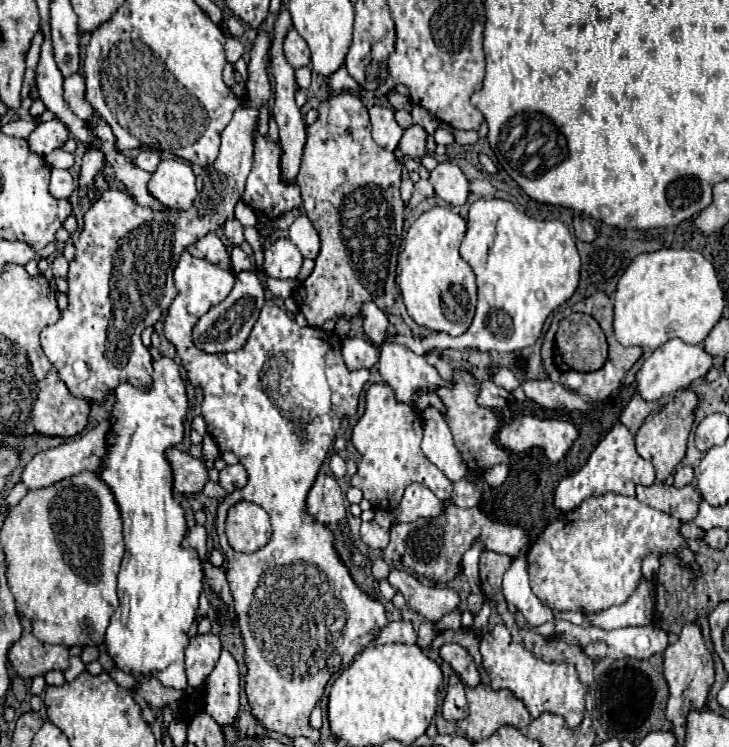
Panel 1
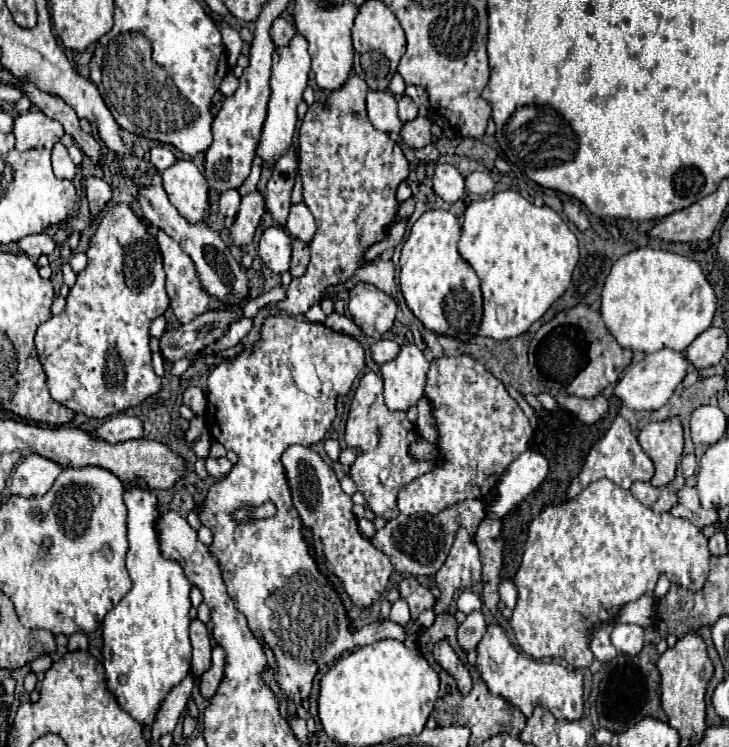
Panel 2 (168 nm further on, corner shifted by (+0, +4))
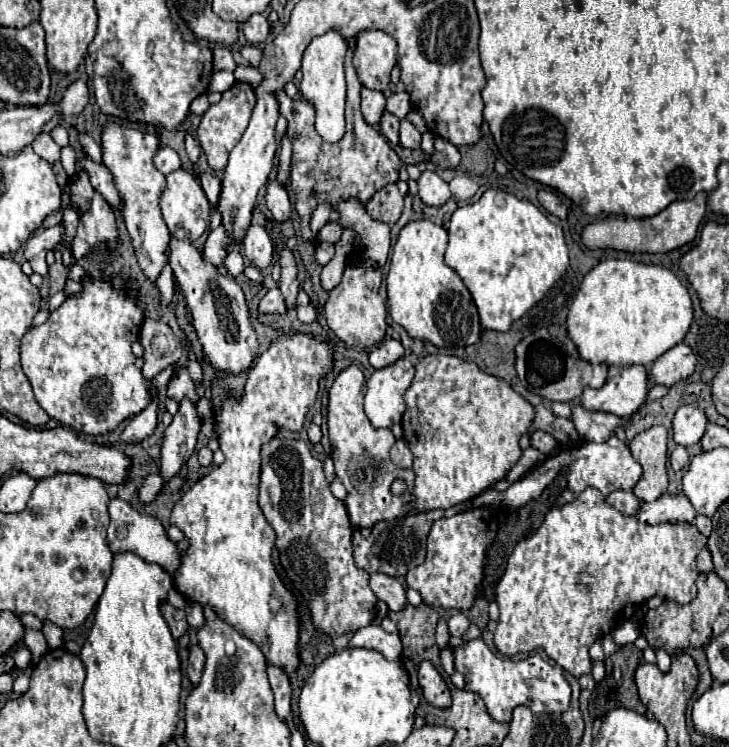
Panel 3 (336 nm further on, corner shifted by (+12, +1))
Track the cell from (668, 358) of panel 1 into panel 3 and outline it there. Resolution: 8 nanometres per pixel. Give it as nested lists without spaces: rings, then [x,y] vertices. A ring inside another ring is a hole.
[[[642,365],[620,367],[615,373],[617,374],[608,378],[606,384],[602,388],[598,388],[598,390],[584,388],[584,392],[580,394],[580,398],[576,402],[556,402],[552,406],[554,414],[562,416],[562,418],[570,418],[572,406],[580,404],[580,406],[584,406],[586,410],[592,410],[592,412],[600,410],[600,412],[610,412],[610,414],[622,416],[622,418],[630,418],[646,400],[646,394],[648,394],[648,374],[646,374],[646,370],[644,370]]]

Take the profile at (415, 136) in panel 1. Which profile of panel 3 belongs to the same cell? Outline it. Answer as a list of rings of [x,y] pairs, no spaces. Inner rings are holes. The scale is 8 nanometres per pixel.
[[[402,120],[400,124],[400,144],[410,150],[420,148],[420,132],[408,120]]]

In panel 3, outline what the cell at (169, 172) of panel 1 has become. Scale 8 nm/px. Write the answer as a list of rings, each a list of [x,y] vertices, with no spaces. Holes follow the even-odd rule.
[[[182,168],[168,174],[166,182],[168,184],[166,184],[166,190],[162,194],[160,208],[162,208],[162,216],[164,216],[172,236],[178,240],[188,240],[188,242],[198,240],[208,228],[208,220],[210,220],[210,212],[212,212],[212,204],[208,202],[200,182],[190,172],[186,172]]]

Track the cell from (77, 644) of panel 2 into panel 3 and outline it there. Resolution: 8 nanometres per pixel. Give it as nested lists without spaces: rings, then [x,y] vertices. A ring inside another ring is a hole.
[[[42,622],[42,632],[44,632],[44,636],[46,636],[46,642],[48,642],[48,646],[50,648],[60,648],[62,646],[62,630],[56,626],[56,624],[52,624],[52,622]]]

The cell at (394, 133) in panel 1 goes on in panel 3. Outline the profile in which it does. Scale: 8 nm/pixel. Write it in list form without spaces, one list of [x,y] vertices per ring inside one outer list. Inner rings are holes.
[[[362,88],[362,114],[368,124],[374,126],[380,122],[382,112],[384,112],[384,104],[386,104],[386,98],[382,92]]]

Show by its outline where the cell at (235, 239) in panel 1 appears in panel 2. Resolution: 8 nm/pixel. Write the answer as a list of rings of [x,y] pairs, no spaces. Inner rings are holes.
[[[226,191],[220,195],[220,213],[228,219],[234,219],[238,215],[240,207],[240,193],[238,191]]]

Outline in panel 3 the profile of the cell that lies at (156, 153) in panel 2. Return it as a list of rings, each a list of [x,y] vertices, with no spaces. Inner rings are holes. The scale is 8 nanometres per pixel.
[[[160,148],[154,156],[154,166],[162,174],[170,174],[172,170],[178,170],[182,166],[182,160],[174,148]]]

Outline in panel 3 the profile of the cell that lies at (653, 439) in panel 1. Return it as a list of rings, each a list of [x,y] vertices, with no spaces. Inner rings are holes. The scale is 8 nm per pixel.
[[[652,426],[630,442],[630,452],[642,466],[642,476],[632,492],[644,502],[660,498],[668,488],[666,440],[668,430],[664,426]]]

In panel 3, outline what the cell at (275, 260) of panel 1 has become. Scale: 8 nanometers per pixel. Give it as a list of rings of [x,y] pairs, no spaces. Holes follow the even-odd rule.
[[[250,226],[244,238],[244,254],[256,268],[266,268],[272,262],[272,240],[264,226]]]

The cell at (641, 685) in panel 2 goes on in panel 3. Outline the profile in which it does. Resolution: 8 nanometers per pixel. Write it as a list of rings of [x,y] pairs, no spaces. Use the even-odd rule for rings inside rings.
[[[628,644],[620,646],[614,654],[608,656],[608,660],[612,660],[612,670],[608,662],[606,678],[596,684],[596,690],[590,696],[590,716],[604,718],[604,714],[614,708],[630,708],[638,714],[644,714],[646,708],[640,702],[634,684],[634,670],[642,660],[642,652],[634,644]]]

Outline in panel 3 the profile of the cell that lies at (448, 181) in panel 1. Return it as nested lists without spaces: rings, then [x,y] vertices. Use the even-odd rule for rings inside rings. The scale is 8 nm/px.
[[[422,172],[418,178],[418,196],[428,206],[442,206],[450,200],[448,184],[436,172]]]

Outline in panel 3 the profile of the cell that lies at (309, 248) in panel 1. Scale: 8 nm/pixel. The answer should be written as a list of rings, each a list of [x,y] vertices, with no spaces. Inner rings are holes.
[[[276,178],[268,180],[268,186],[266,186],[266,206],[268,206],[268,210],[272,212],[272,216],[278,222],[284,222],[290,216],[290,212],[292,212],[292,204],[288,200],[288,192]]]

